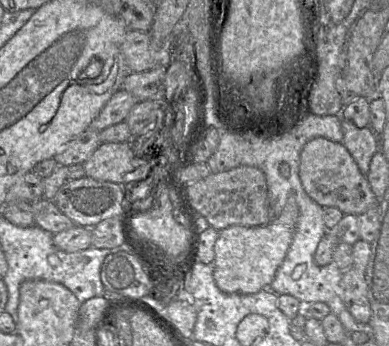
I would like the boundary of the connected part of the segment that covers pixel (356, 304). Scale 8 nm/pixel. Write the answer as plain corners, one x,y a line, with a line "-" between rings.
359,239
352,249
353,263
343,271
339,296
355,320
368,323
372,310
368,299
366,268
371,256
371,244

